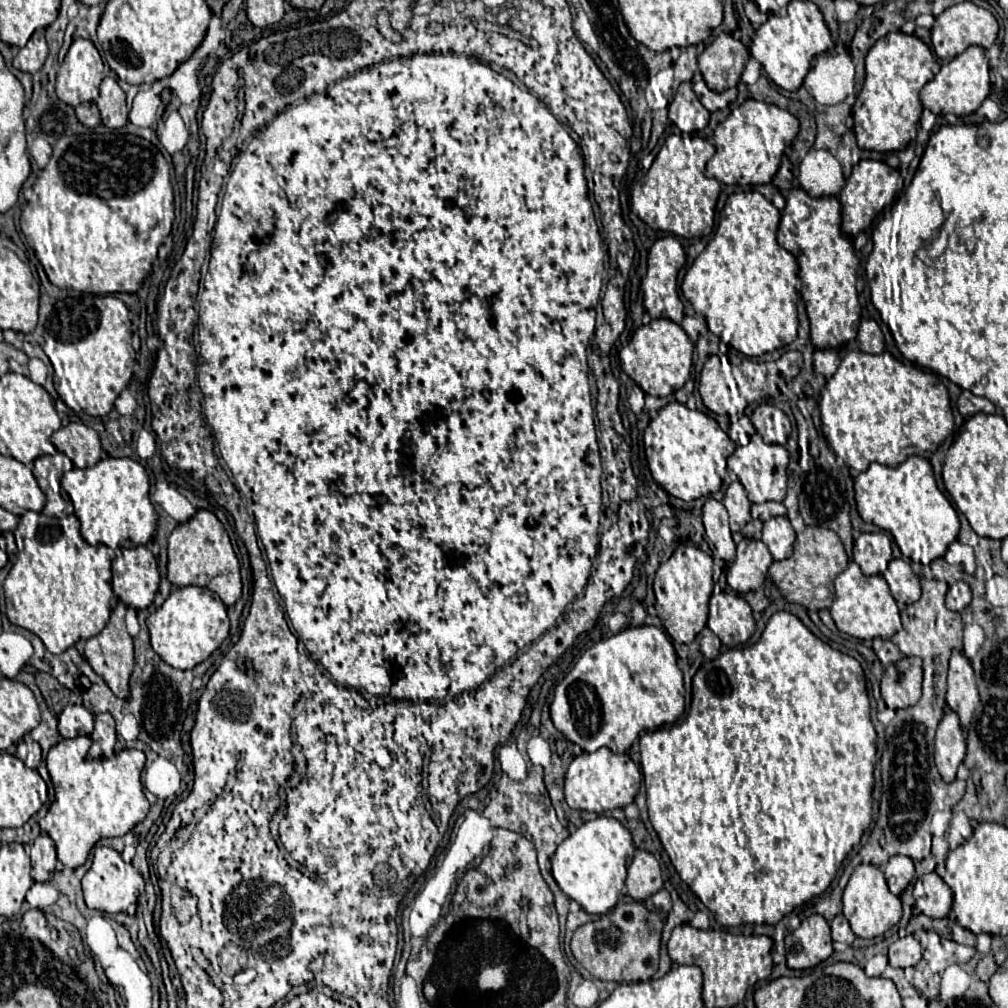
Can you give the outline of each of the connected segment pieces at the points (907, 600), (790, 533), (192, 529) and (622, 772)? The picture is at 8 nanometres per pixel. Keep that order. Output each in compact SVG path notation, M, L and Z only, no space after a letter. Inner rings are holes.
M892 560L884 572L884 580L898 604L910 606L920 600L920 578L904 560Z
M786 516L780 518L770 518L764 522L762 528L762 542L768 546L770 554L774 560L784 560L792 552L792 542L794 542L794 528L790 526Z
M198 510L194 518L190 518L184 524L178 524L174 532L170 534L168 538L168 580L176 588L186 588L190 584L206 586L214 594L218 594L226 606L232 606L238 602L242 594L240 564L232 550L228 532L224 530L220 520L212 512Z
M600 748L592 754L584 752L576 756L566 772L564 780L564 798L566 804L574 810L586 812L606 812L614 808L624 808L634 802L634 796L640 790L642 772L626 754L614 754L608 748Z

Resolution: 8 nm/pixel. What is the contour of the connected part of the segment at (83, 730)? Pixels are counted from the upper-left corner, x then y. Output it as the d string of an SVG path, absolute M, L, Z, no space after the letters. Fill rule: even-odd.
M66 706L58 716L58 732L64 738L90 736L94 728L94 714L84 706Z

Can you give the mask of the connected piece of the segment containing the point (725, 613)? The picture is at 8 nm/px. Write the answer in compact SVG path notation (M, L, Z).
M714 594L710 598L708 628L728 648L744 644L754 634L754 618L748 602L736 594Z

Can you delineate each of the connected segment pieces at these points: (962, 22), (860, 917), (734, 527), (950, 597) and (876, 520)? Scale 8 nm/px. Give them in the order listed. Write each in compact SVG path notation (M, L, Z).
M960 2L960 4L954 4L954 6L946 8L936 18L936 22L932 26L932 46L934 46L936 56L942 58L942 60L956 58L958 54L962 54L972 44L982 46L982 48L990 48L994 44L996 36L998 36L996 18L988 10L984 10L984 8L980 8L972 2Z
M860 864L854 868L846 888L844 888L844 916L850 922L852 932L858 938L876 938L890 930L902 918L902 904L900 898L894 896L884 880L884 874L872 864Z
M734 482L728 486L722 504L726 506L728 514L730 514L730 530L738 532L740 528L746 526L746 522L750 520L750 500L746 498L746 490L742 488L740 482Z
M956 582L948 588L948 594L946 594L946 608L948 610L956 610L960 612L962 608L966 608L972 600L972 594L970 594L970 588L966 582Z
M910 456L898 468L888 468L888 466L874 462L874 464L870 464L870 468L866 472L862 472L854 480L854 490L856 490L856 508L858 508L858 514L862 516L862 520L890 532L894 536L896 544L900 546L902 556L912 562L920 562L920 564L928 566L932 560L942 558L946 548L958 536L960 522L956 516L956 510L952 508L948 498L938 490L932 466L930 466L928 458L924 458L924 456Z

